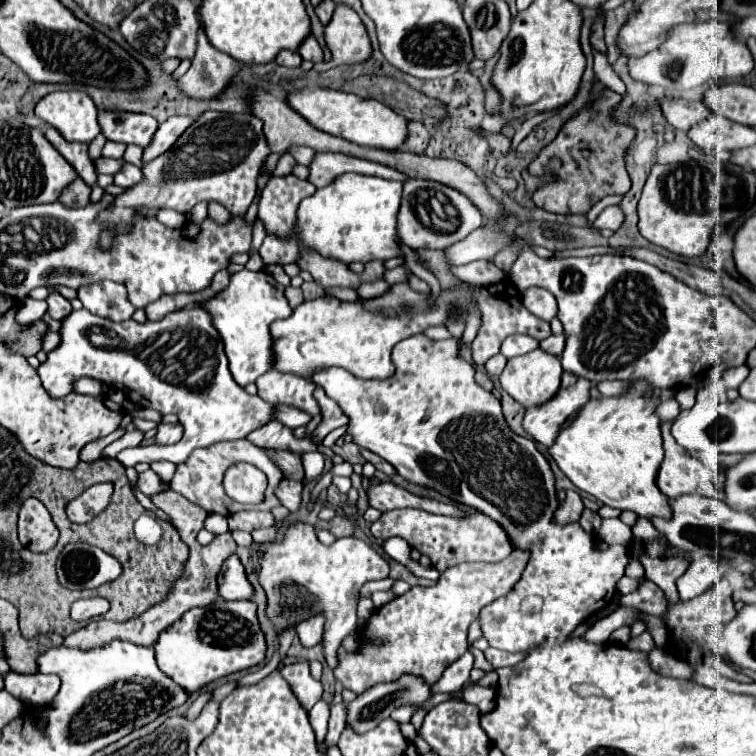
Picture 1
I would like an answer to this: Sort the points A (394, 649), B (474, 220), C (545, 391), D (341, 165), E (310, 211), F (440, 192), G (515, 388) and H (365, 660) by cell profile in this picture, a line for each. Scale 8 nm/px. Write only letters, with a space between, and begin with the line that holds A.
A H
B F
C G
D
E

